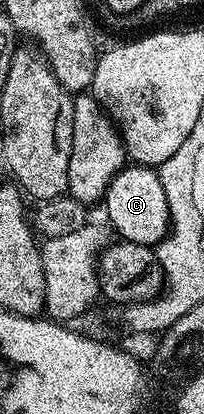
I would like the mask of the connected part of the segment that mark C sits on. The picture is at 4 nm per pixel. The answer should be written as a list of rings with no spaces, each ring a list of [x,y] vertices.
[[[124,166],[109,185],[105,200],[106,207],[108,219],[106,222],[110,224],[113,231],[115,226],[115,231],[119,234],[116,236],[120,240],[128,243],[155,247],[171,230],[169,201],[165,197],[165,189],[159,180],[158,170],[154,167]]]

